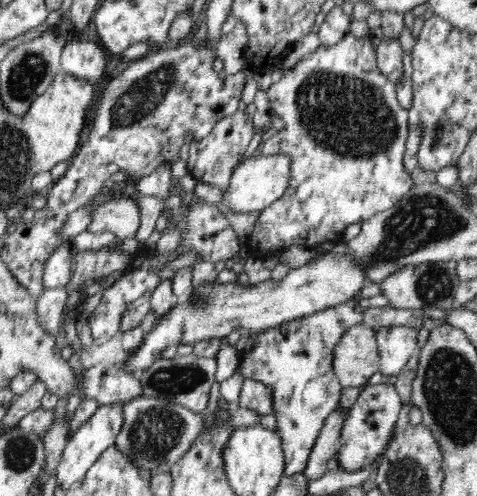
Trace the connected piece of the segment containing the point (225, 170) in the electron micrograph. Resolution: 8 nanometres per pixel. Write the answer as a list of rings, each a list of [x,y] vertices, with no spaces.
[[[236,111],[230,116],[221,118],[204,138],[192,142],[189,146],[189,158],[186,160],[188,173],[197,181],[208,182],[208,184],[219,186],[220,189],[226,188],[252,136],[254,136],[254,123],[252,123],[250,113]]]

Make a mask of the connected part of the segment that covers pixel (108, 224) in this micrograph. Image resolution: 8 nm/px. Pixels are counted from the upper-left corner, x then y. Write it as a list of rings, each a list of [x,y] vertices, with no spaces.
[[[99,197],[94,201],[96,208],[92,212],[92,222],[87,231],[92,233],[111,232],[116,238],[128,239],[135,238],[138,228],[140,228],[140,209],[136,205],[135,198],[105,200]]]

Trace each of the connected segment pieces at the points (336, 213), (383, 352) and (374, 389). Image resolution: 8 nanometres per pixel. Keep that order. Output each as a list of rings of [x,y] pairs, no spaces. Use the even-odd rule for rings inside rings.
[[[351,33],[345,34],[342,40],[334,46],[320,45],[314,52],[302,57],[302,59],[288,72],[278,75],[271,86],[266,90],[267,99],[271,112],[280,116],[284,121],[282,130],[275,133],[265,142],[263,152],[265,154],[287,154],[290,161],[290,180],[286,187],[286,192],[276,203],[268,206],[261,212],[260,217],[256,220],[251,240],[258,243],[258,248],[266,254],[270,254],[279,248],[286,248],[297,245],[304,248],[314,248],[324,242],[339,244],[344,237],[344,231],[351,224],[362,224],[368,221],[373,214],[396,206],[400,200],[410,193],[415,186],[410,174],[405,171],[403,158],[406,150],[408,138],[408,128],[414,121],[412,112],[403,108],[396,99],[396,85],[389,77],[384,75],[378,68],[377,50],[374,49],[369,35],[354,36]]]
[[[386,326],[375,332],[380,355],[380,372],[398,375],[418,349],[418,329],[412,326]]]
[[[391,383],[364,385],[364,390],[348,410],[348,416],[344,418],[344,424],[342,424],[340,448],[335,456],[337,467],[353,472],[360,470],[364,464],[380,458],[392,440],[394,426],[403,404],[396,387]]]

